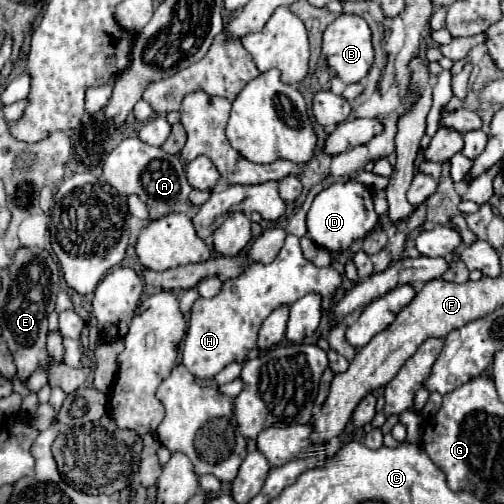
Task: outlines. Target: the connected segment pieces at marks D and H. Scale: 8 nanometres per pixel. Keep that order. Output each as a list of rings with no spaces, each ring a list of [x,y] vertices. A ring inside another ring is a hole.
[[[356,181],[334,183],[332,187],[324,189],[316,195],[310,211],[308,211],[308,237],[322,249],[330,253],[346,251],[352,241],[364,239],[378,223],[378,215],[372,205],[370,189]]]
[[[288,235],[282,251],[270,265],[256,263],[240,277],[224,281],[222,291],[212,299],[200,297],[194,303],[184,339],[184,367],[188,367],[196,379],[216,377],[228,363],[242,363],[248,357],[248,353],[256,347],[260,323],[264,323],[264,319],[278,305],[292,305],[292,301],[308,293],[320,293],[322,307],[328,309],[338,285],[340,275],[332,267],[316,267],[304,259],[300,251],[300,239],[296,235]]]

